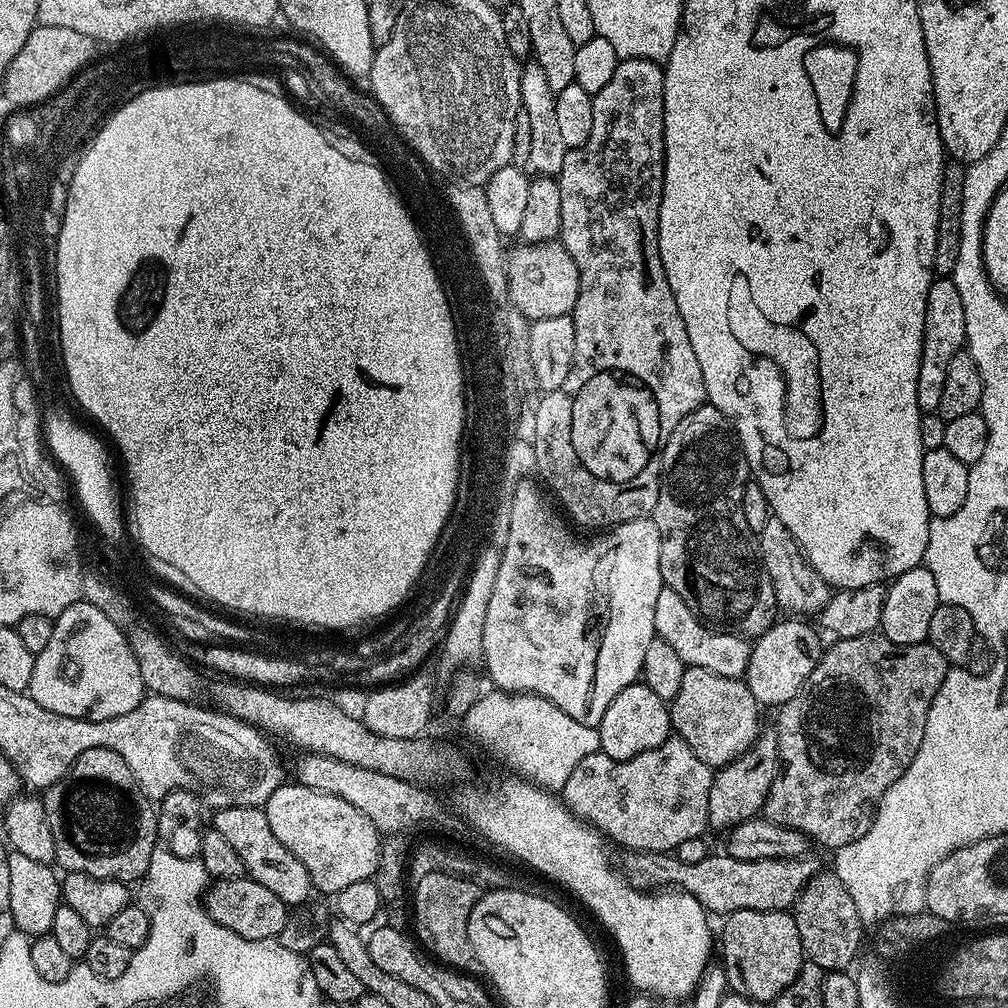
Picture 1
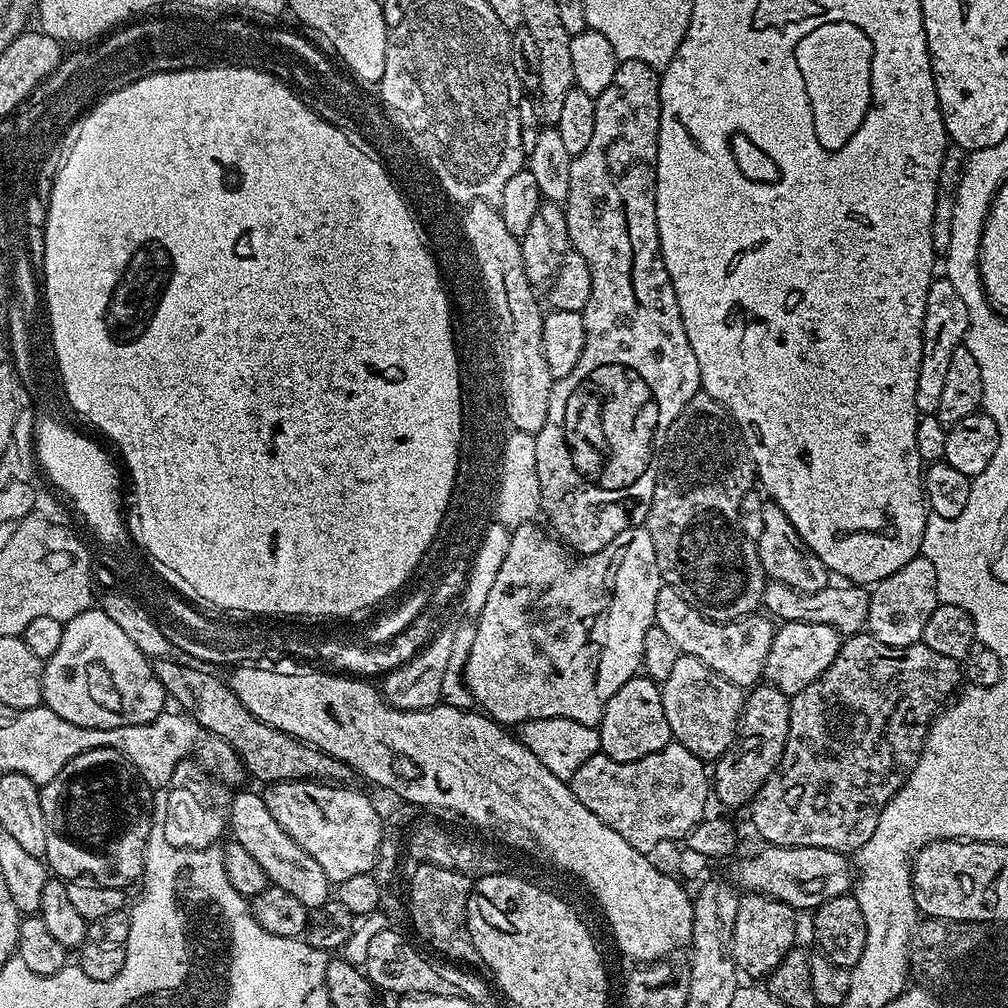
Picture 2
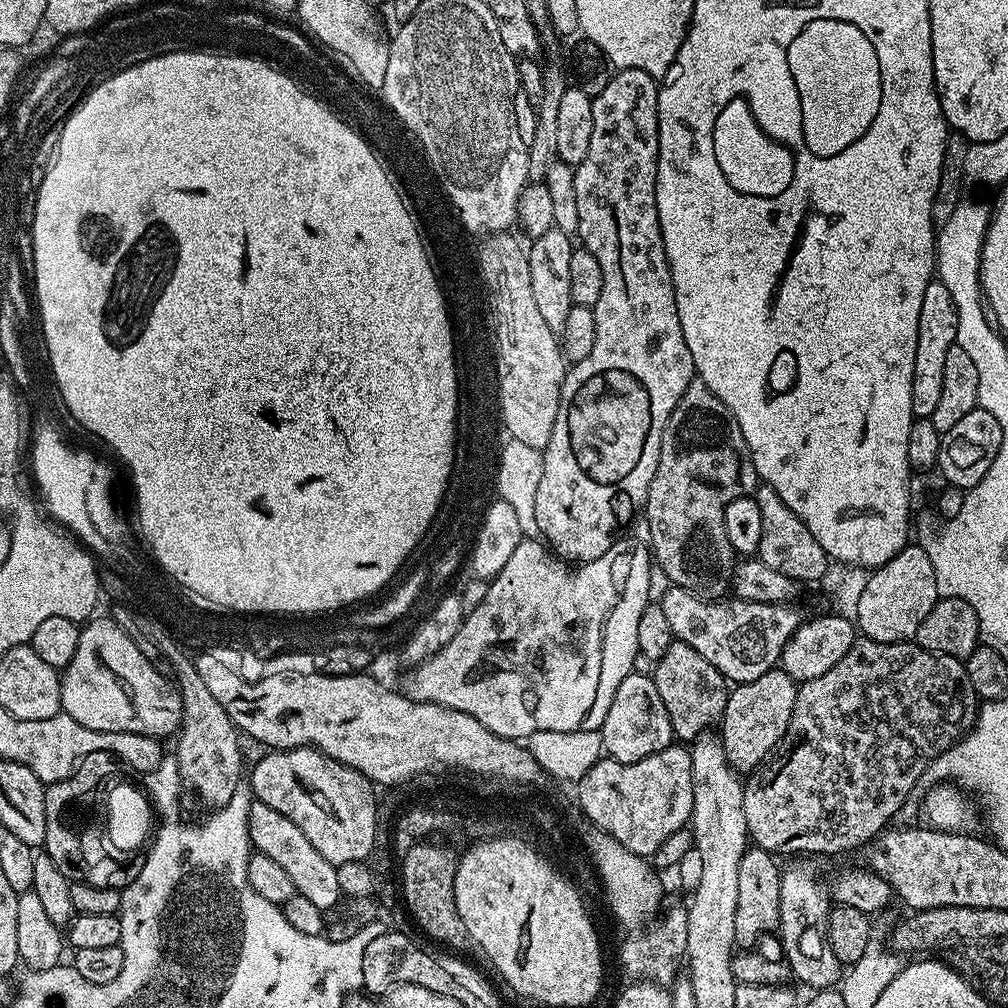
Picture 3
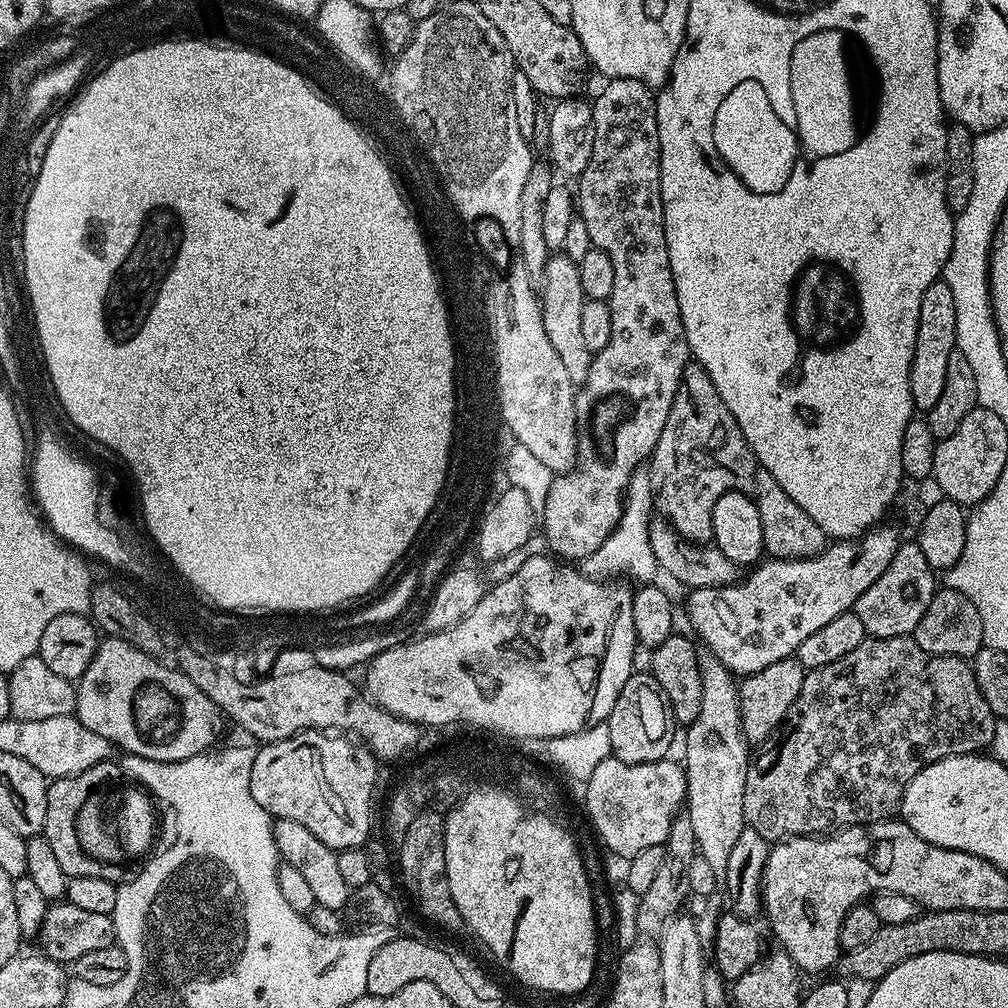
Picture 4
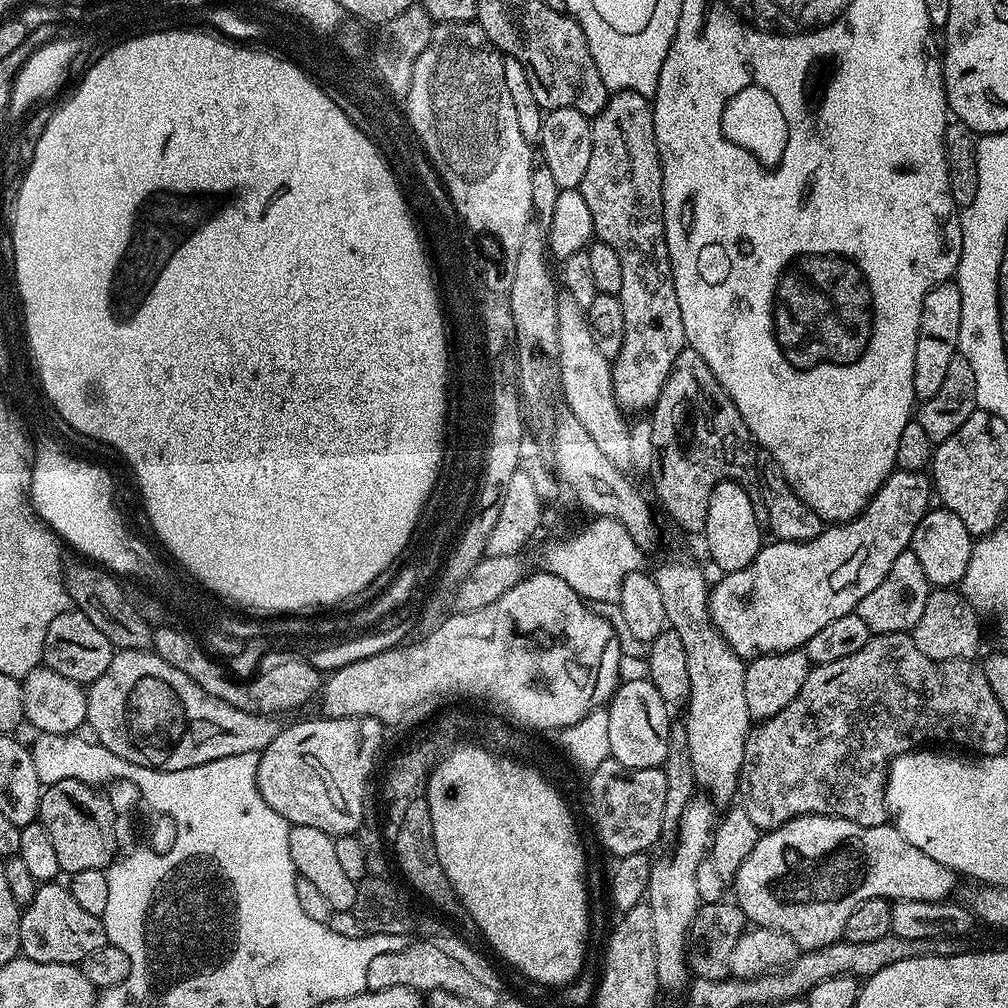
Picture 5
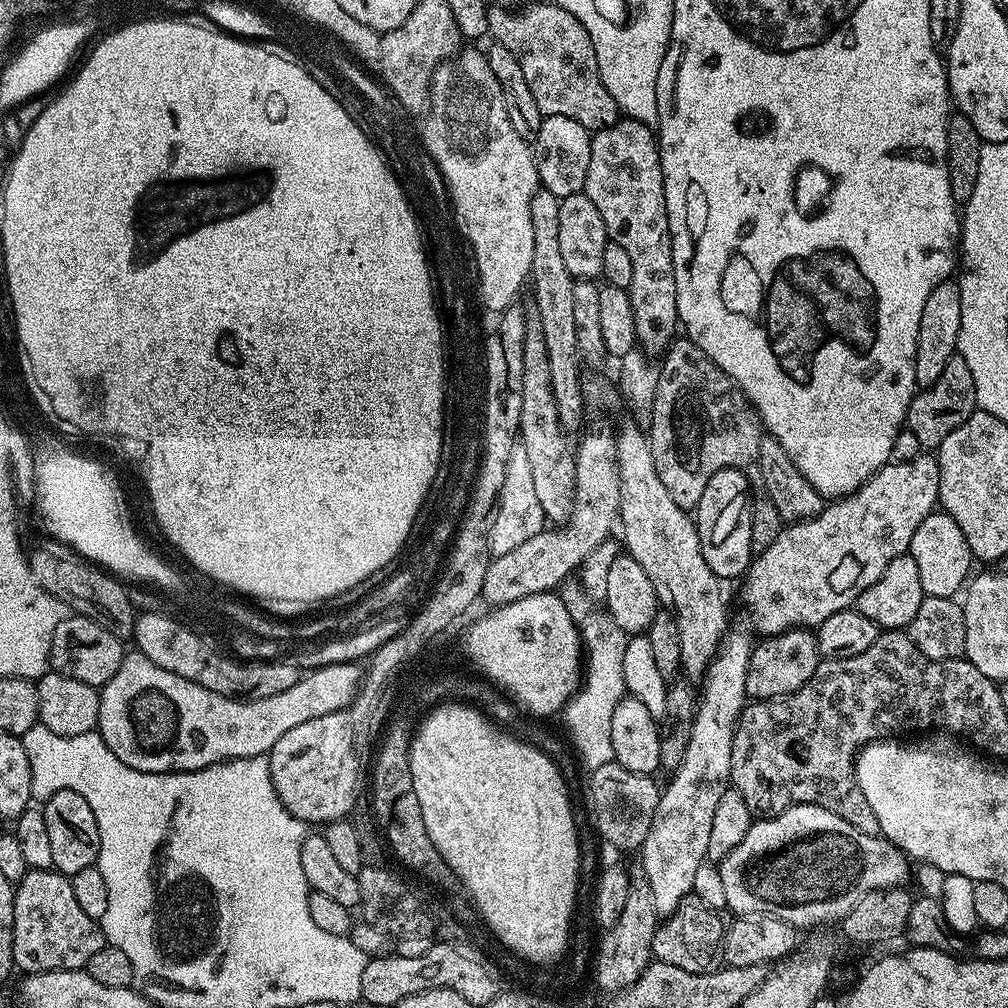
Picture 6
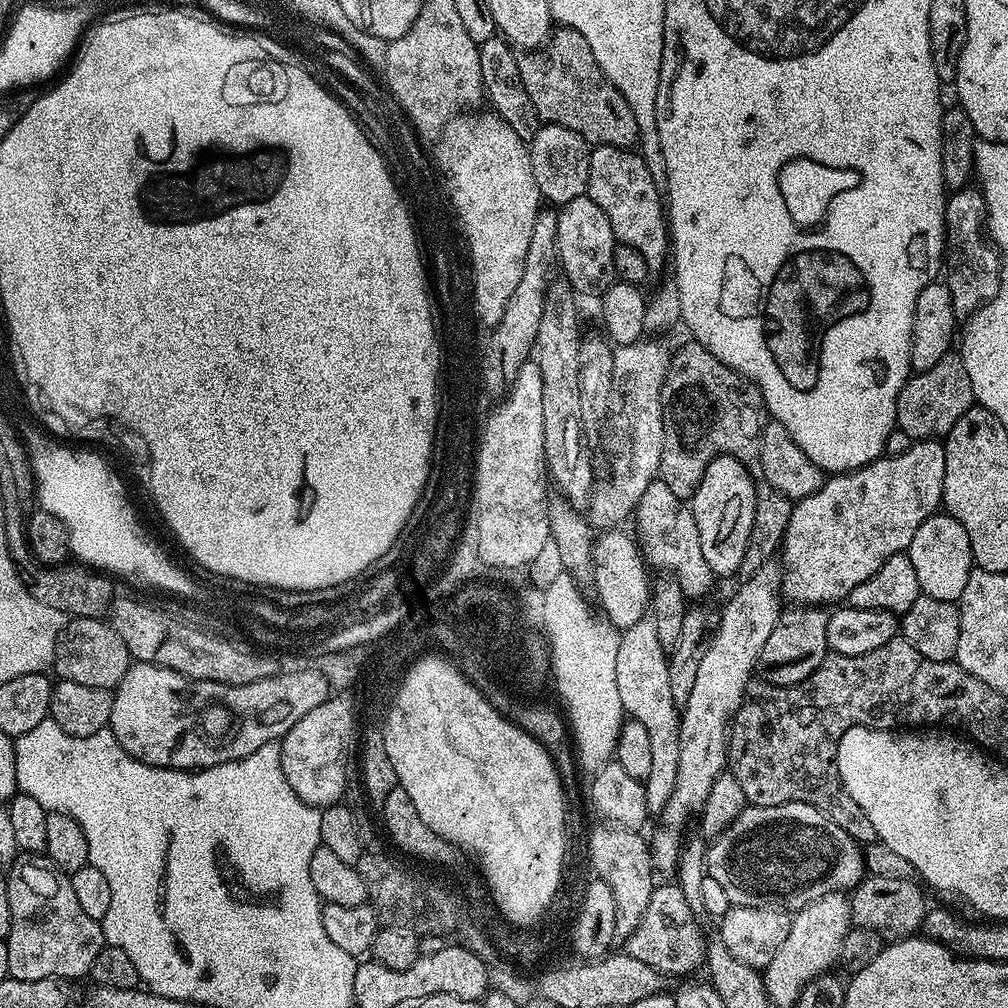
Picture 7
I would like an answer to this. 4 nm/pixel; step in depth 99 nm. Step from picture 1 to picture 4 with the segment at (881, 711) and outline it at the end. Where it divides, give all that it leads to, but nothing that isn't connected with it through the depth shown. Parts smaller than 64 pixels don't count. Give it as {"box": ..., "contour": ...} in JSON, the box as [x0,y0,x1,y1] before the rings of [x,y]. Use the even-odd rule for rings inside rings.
{"box":[744,636,997,842],"contour":[[[911,636],[865,638],[856,649],[850,650],[850,654],[838,658],[838,662],[830,662],[830,666],[825,668],[811,669],[805,675],[802,689],[798,690],[798,698],[794,698],[794,706],[790,706],[774,738],[763,741],[759,745],[760,753],[751,757],[746,770],[744,795],[744,818],[747,827],[758,830],[758,834],[762,834],[766,841],[779,842],[790,836],[814,836],[839,829],[841,826],[877,824],[880,820],[887,820],[899,809],[900,800],[914,774],[921,772],[926,765],[947,756],[970,756],[991,749],[997,723],[996,715],[991,712],[990,706],[986,706],[986,698],[982,698],[982,690],[978,690],[978,682],[969,661],[960,660],[956,656],[930,654],[922,650],[922,646],[918,646],[918,642],[914,642]]]}

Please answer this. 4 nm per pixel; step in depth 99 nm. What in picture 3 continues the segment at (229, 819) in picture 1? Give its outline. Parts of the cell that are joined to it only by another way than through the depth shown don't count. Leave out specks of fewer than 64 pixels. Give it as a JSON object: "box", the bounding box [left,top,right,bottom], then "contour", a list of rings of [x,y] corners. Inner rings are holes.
{"box":[248,802,342,908],"contour":[[[259,802],[249,803],[248,806],[248,839],[251,847],[257,852],[266,854],[266,858],[278,862],[289,875],[296,887],[296,895],[314,902],[314,906],[335,908],[341,903],[342,897],[338,890],[338,874],[336,865],[326,862],[318,850],[306,839],[306,834],[286,818],[286,814],[278,814],[278,810],[270,810],[270,806]]]}

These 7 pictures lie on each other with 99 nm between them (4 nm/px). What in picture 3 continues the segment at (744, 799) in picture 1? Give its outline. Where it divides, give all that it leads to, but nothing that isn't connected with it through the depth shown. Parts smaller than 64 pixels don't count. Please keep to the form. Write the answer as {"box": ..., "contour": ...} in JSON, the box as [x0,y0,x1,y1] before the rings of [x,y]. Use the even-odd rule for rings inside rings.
{"box":[718,666,797,772],"contour":[[[777,666],[754,678],[754,682],[737,684],[729,691],[724,717],[718,725],[718,735],[724,743],[728,764],[735,772],[755,772],[776,751],[794,714],[797,687],[797,681]]]}

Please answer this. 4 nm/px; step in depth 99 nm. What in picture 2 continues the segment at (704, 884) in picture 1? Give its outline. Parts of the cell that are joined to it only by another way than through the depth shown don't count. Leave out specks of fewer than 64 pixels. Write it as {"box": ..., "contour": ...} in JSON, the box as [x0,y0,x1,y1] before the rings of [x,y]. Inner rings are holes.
{"box":[730,846,854,910],"contour":[[[814,846],[797,848],[761,847],[757,856],[740,860],[730,880],[737,889],[757,896],[769,896],[789,904],[791,908],[815,910],[830,902],[830,898],[849,895],[854,884],[854,868],[849,857],[843,852],[822,850]]]}

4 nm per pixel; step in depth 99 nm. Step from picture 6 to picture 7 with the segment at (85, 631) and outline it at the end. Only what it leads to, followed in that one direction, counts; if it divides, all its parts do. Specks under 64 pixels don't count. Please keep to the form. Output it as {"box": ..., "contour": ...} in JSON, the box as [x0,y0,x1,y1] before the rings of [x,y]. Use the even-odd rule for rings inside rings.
{"box":[54,616,129,690],"contour":[[[77,616],[69,619],[60,631],[56,643],[54,672],[57,672],[55,675],[61,680],[112,690],[122,682],[129,663],[126,642],[122,642],[122,638],[118,638],[118,634],[112,629],[111,623],[103,619]]]}

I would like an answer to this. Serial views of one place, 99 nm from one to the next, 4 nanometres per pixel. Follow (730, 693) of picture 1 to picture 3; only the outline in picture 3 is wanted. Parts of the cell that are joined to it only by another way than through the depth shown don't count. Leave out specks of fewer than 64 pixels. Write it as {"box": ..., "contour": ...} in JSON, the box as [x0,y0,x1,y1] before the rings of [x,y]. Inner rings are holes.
{"box":[650,639,730,742],"contour":[[[673,639],[670,650],[666,650],[666,654],[655,661],[653,668],[656,669],[651,669],[650,675],[654,686],[658,686],[666,714],[670,714],[672,735],[677,741],[691,742],[703,732],[719,725],[724,717],[730,688],[724,675],[714,670],[714,666],[710,666],[710,662],[706,662],[698,650],[686,646],[686,642]]]}

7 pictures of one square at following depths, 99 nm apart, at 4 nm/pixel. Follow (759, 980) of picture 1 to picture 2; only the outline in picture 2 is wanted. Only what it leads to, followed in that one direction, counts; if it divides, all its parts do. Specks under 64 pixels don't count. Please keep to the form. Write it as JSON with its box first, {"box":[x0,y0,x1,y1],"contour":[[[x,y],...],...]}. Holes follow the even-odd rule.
{"box":[732,894,797,978],"contour":[[[744,894],[740,896],[738,918],[734,918],[732,957],[737,969],[748,976],[767,978],[780,965],[782,958],[797,943],[797,909],[769,896]]]}

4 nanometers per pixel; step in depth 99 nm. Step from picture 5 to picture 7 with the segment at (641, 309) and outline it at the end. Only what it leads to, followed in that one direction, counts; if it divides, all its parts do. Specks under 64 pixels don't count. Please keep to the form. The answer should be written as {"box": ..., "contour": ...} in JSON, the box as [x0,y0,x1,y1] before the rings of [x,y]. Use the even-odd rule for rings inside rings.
{"box":[586,146,670,273],"contour":[[[596,146],[591,149],[589,158],[589,182],[586,195],[598,206],[602,206],[606,218],[610,218],[610,226],[614,230],[617,241],[626,246],[634,246],[642,258],[646,258],[649,273],[656,271],[670,260],[670,233],[666,219],[666,208],[662,203],[661,189],[657,188],[654,178],[650,178],[650,170],[646,170],[646,162],[639,151],[614,146]]]}

